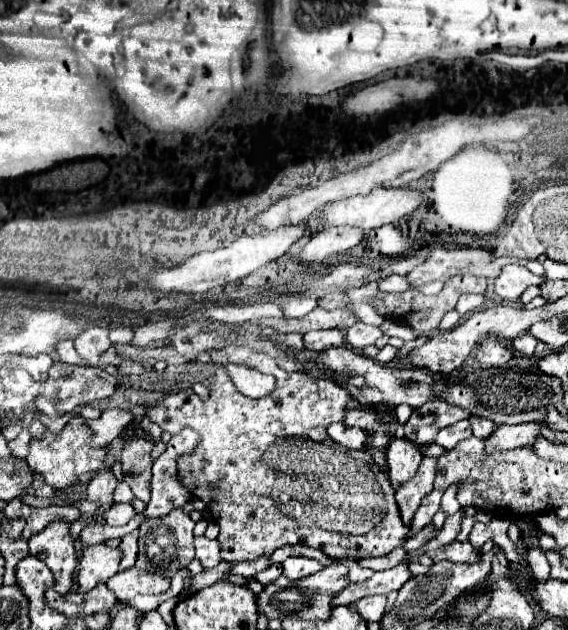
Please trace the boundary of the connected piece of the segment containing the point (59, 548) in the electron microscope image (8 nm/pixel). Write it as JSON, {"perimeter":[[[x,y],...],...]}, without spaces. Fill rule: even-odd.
{"perimeter":[[[55,521],[29,539],[29,553],[41,559],[53,571],[57,593],[71,591],[73,571],[77,567],[77,553],[69,527],[69,521]]]}

